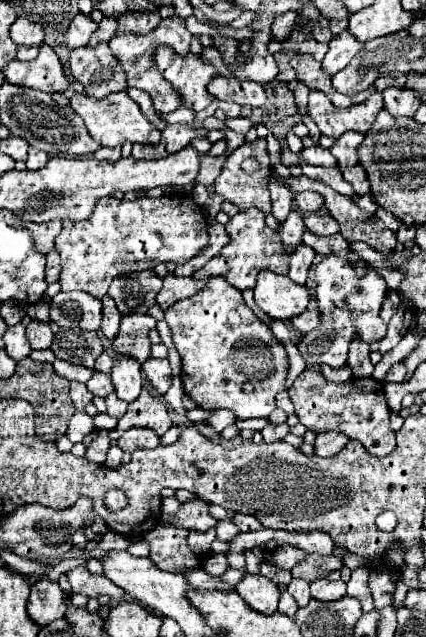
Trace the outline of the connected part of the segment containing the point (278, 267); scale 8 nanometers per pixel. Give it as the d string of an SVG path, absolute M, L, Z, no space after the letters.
M249 208L245 212L235 214L227 224L225 230L231 238L231 242L227 246L223 246L221 254L211 258L201 270L195 272L195 278L203 278L203 276L225 276L235 288L245 290L245 288L255 288L255 280L257 280L257 272L261 268L273 270L275 274L287 274L287 262L289 262L289 254L283 250L283 242L279 238L279 234L275 230L271 230L265 224L265 214L261 210Z

